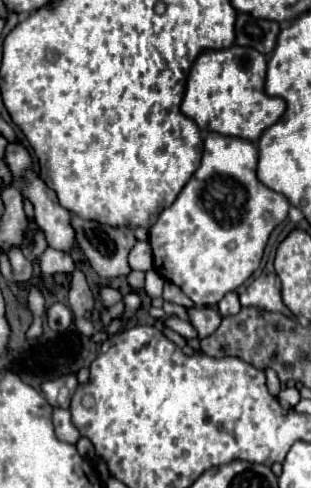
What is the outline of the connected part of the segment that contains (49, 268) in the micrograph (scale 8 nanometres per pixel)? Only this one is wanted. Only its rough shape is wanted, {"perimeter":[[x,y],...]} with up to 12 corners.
{"perimeter":[[44,251],[42,281],[54,273],[74,273],[64,251]]}

